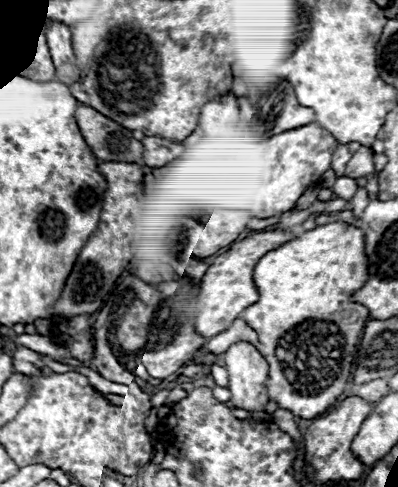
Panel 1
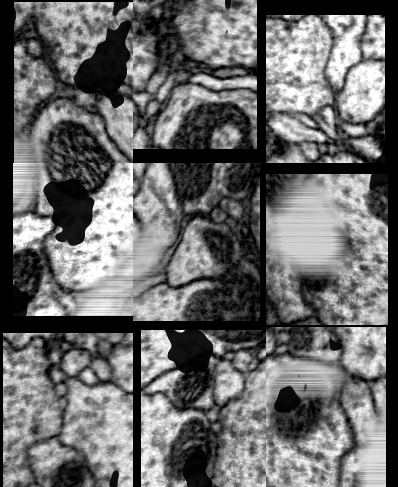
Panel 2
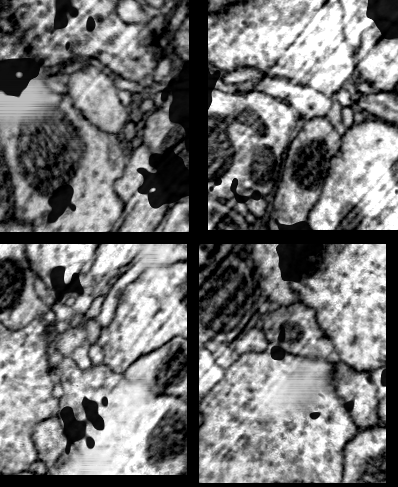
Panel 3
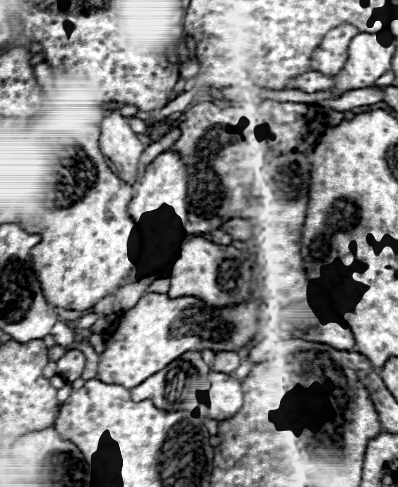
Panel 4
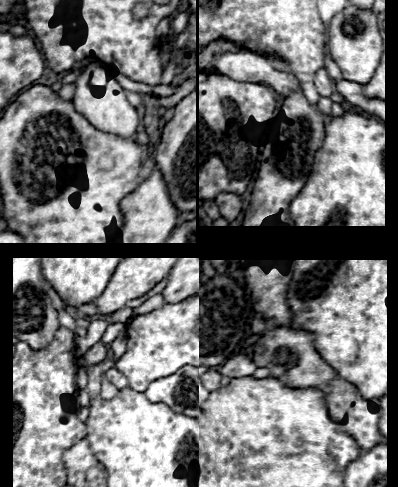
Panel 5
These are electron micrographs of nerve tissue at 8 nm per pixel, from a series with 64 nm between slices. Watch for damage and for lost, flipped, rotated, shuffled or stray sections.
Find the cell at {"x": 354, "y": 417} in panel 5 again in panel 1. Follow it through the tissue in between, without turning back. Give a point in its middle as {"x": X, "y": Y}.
{"x": 58, "y": 36}

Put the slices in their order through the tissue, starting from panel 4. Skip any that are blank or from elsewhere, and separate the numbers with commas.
4, 1, 2, 3, 5

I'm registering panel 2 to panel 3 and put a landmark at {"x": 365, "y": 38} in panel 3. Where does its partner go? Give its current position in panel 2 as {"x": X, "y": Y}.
{"x": 350, "y": 74}

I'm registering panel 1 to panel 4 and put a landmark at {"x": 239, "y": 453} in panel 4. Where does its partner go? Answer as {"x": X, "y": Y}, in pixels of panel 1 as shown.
{"x": 215, "y": 47}

